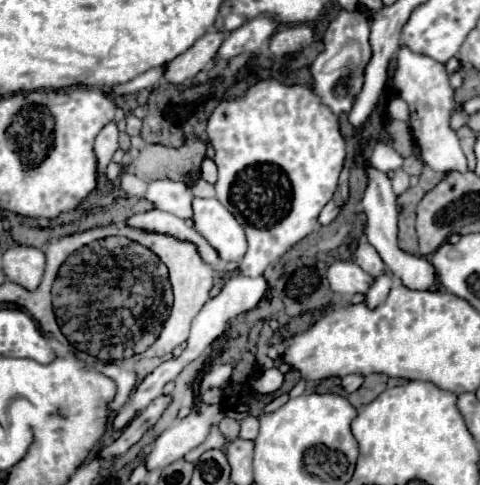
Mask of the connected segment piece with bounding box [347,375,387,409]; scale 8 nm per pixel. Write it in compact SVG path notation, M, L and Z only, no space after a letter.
M367 375L363 379L363 385L355 393L351 393L347 399L353 403L353 407L361 409L361 407L369 405L385 389L385 385L387 385L385 375Z

